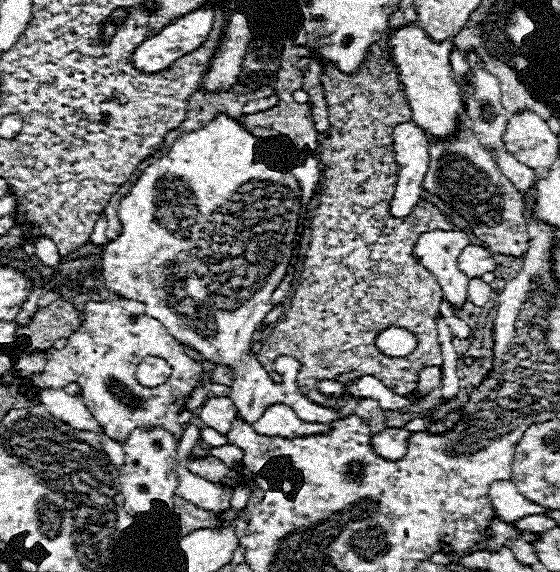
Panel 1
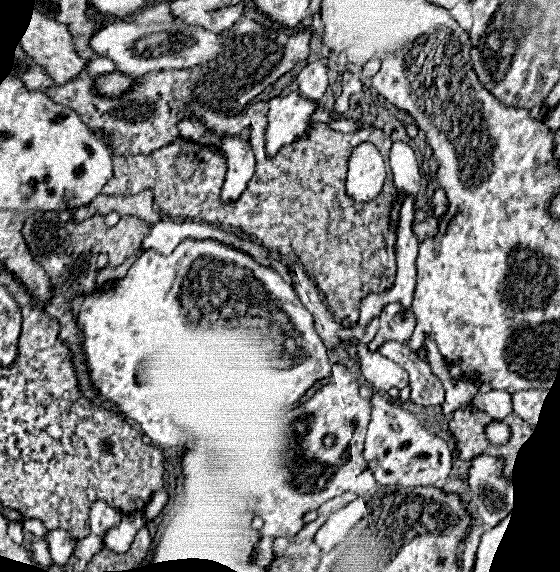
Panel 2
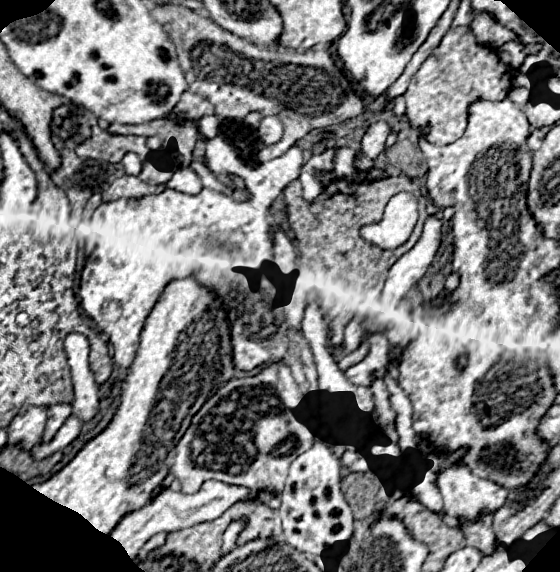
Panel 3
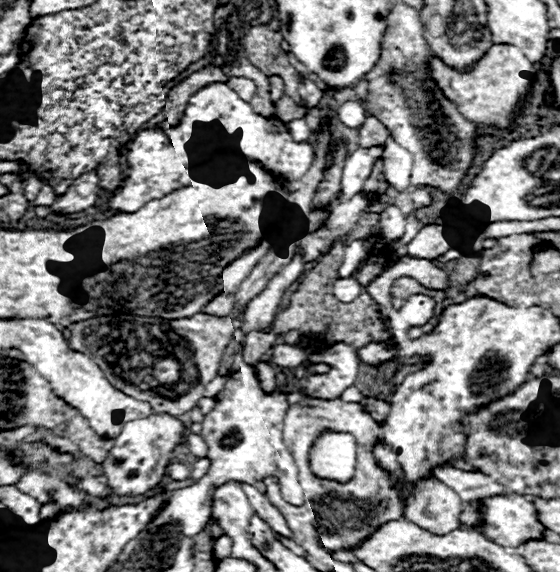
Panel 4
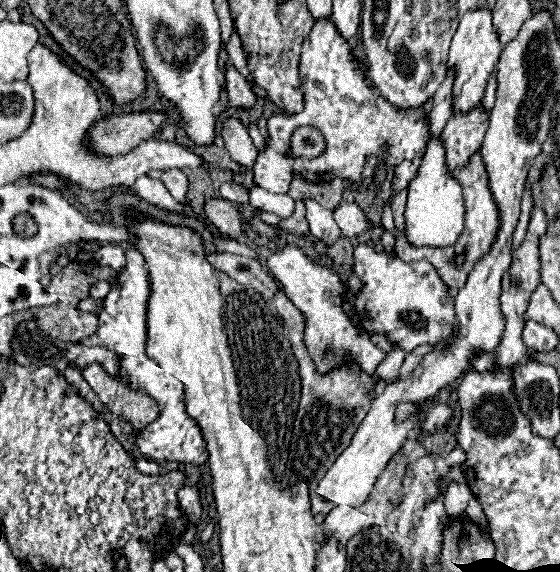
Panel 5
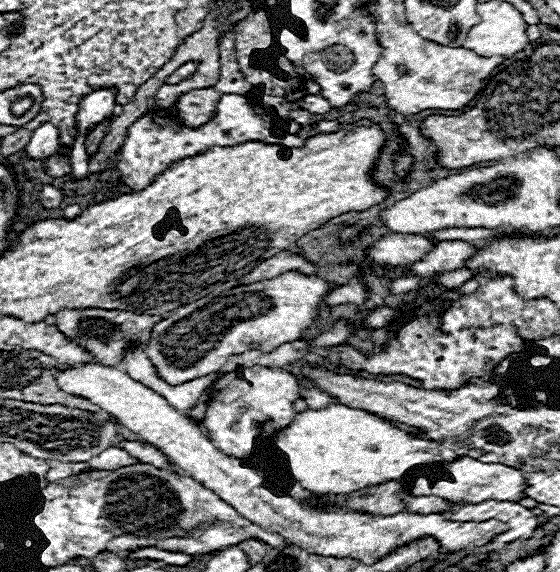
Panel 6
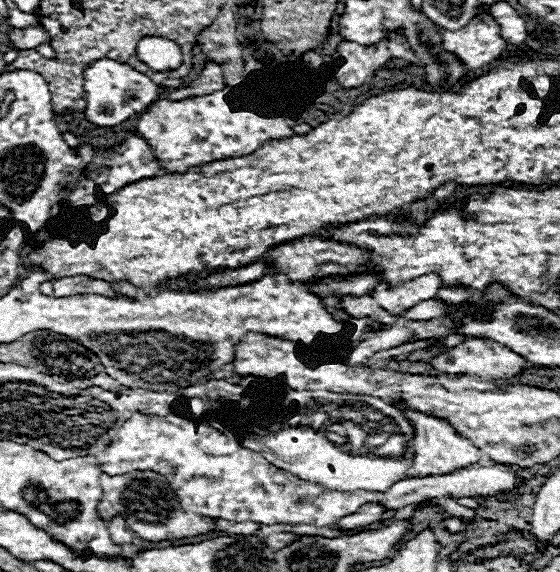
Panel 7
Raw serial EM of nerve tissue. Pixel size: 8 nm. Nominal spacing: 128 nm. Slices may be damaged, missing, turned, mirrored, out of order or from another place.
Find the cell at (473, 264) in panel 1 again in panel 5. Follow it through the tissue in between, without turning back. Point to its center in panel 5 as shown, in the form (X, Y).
(236, 135)

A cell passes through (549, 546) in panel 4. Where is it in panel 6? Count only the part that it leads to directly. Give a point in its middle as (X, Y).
(522, 524)

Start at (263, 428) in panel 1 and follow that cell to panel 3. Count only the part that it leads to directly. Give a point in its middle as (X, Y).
(376, 364)

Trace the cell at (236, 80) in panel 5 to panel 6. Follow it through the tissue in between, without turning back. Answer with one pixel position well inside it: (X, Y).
(452, 255)

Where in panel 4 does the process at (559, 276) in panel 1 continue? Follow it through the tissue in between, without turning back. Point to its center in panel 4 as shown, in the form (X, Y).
(505, 276)

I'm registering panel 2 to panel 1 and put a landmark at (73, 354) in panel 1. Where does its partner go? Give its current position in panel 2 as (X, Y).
(280, 510)

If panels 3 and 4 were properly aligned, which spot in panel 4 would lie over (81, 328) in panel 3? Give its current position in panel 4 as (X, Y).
(115, 160)

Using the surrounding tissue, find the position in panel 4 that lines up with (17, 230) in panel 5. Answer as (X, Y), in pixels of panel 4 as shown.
(337, 27)

